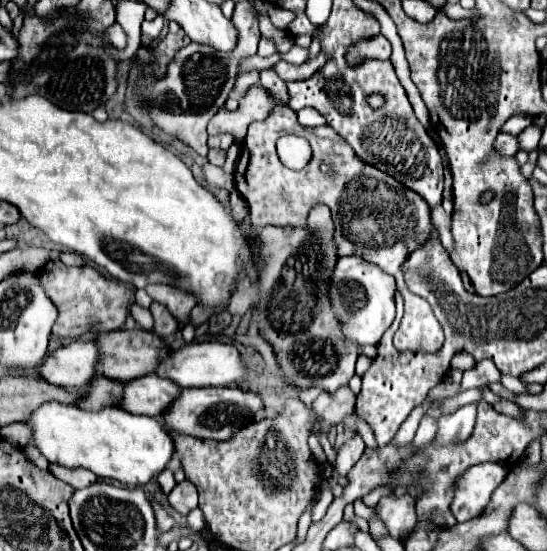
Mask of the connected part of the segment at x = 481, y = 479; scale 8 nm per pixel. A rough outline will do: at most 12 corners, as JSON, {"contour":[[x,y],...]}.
{"contour":[[495,462],[471,466],[455,482],[457,522],[481,514],[507,470]]}

